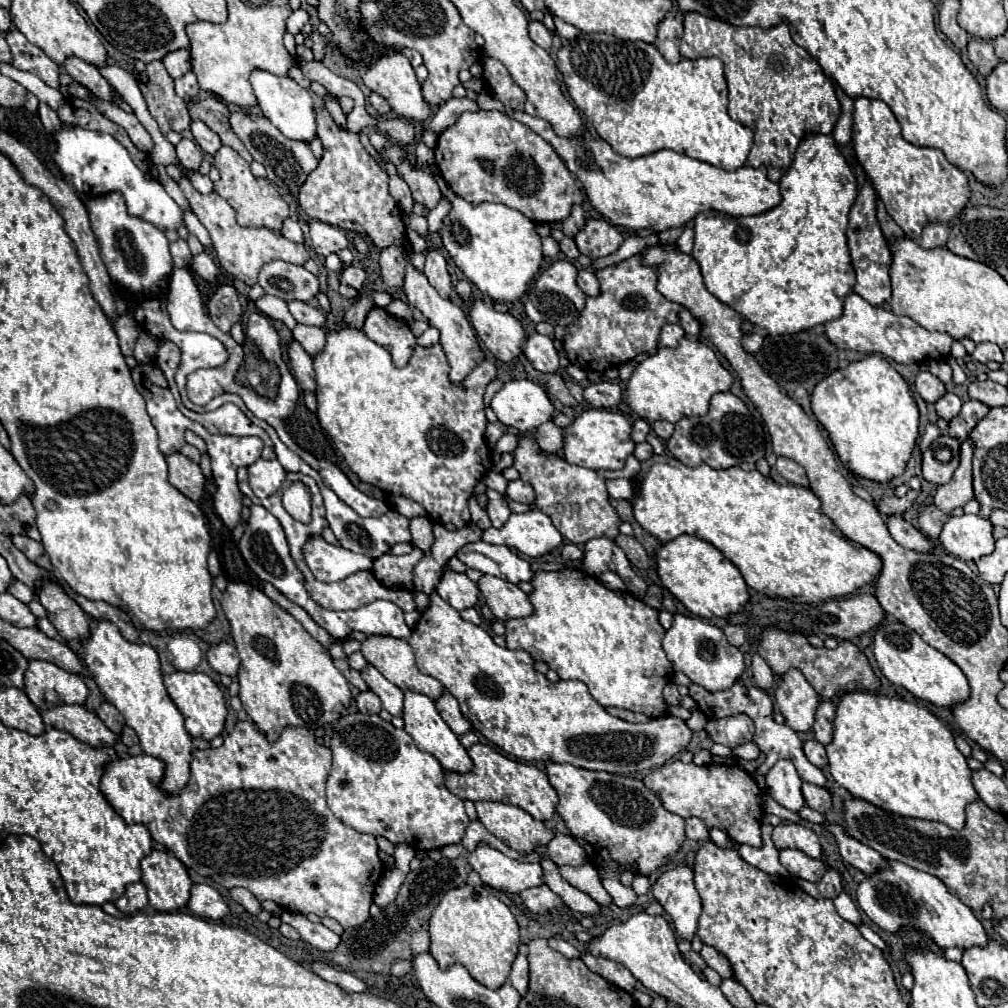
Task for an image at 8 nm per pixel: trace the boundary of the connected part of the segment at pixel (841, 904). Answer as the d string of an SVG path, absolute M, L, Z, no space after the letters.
M839 894L835 898L835 908L837 908L837 912L839 912L841 918L845 918L845 920L849 920L853 924L861 924L861 916L859 916L857 908L855 908L855 912L851 910L853 908L853 902L851 902L851 898L847 894Z

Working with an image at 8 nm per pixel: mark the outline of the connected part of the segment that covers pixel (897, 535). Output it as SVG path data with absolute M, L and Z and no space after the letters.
M891 514L891 516L885 518L885 522L887 522L887 526L889 526L891 536L893 536L899 544L903 544L905 548L915 548L915 550L919 550L919 552L933 552L933 546L929 544L927 536L923 536L923 534L921 534L913 524L909 524L905 518Z

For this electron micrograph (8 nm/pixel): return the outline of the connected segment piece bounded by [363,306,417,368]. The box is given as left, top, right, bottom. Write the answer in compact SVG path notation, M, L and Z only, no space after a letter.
M373 306L365 318L363 332L367 334L367 338L377 342L391 354L393 364L397 368L407 366L413 348L417 344L417 338L413 336L413 332L403 320L387 314L379 306Z

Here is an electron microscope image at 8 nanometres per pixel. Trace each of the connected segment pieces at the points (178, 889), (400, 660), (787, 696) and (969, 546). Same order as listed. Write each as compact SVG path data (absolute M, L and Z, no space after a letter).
M153 850L141 860L141 882L147 888L149 906L157 912L175 912L189 900L193 886L185 866L165 850Z
M369 636L361 646L363 656L373 664L389 682L393 682L403 692L415 690L419 694L437 700L443 694L439 680L421 674L415 666L415 654L405 640L395 640L391 636Z
M789 670L781 676L775 704L785 716L785 724L795 732L809 732L813 728L819 696L799 670Z
M963 514L959 518L949 516L939 534L939 542L953 556L965 562L977 561L981 556L991 554L995 548L991 530L993 524L977 514Z

